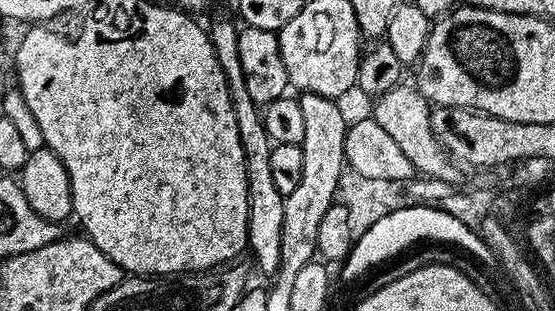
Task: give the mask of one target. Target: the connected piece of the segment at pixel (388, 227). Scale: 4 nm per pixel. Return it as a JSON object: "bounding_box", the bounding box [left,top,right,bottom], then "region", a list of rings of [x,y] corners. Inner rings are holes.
{"bounding_box":[340,205,491,281],"region":[[[404,205],[397,211],[387,213],[385,217],[381,217],[379,221],[371,225],[367,233],[363,234],[363,237],[353,241],[353,248],[350,249],[349,256],[340,264],[341,275],[346,281],[357,279],[375,265],[424,244],[426,241],[433,241],[429,239],[438,239],[436,242],[441,245],[462,243],[466,247],[462,248],[478,260],[489,259],[491,255],[489,248],[482,242],[480,234],[474,233],[455,217],[448,215],[441,210],[440,206]]]}

